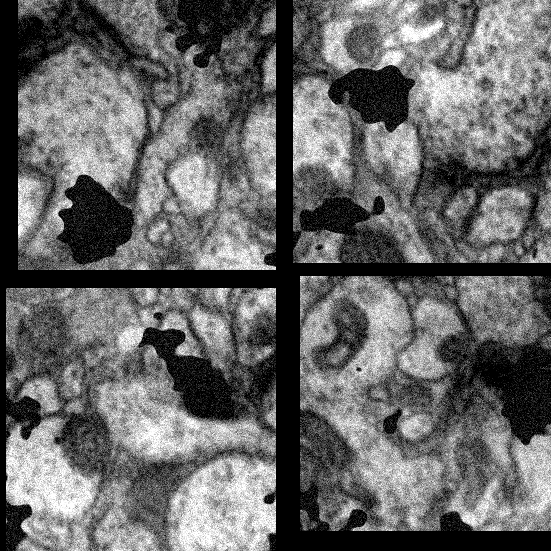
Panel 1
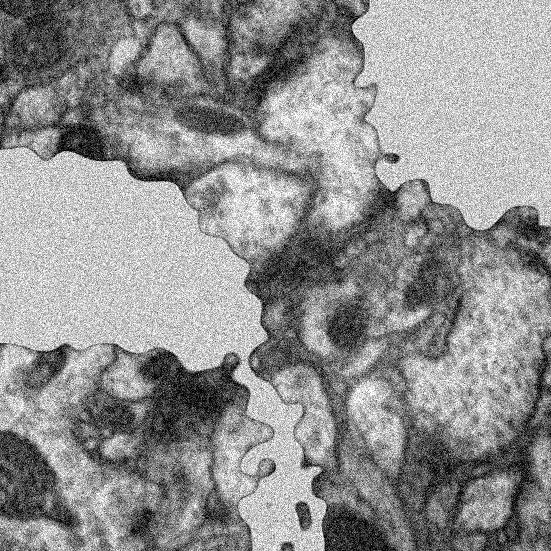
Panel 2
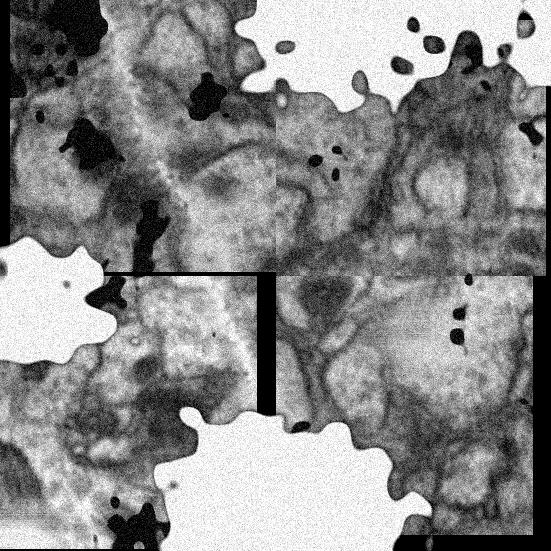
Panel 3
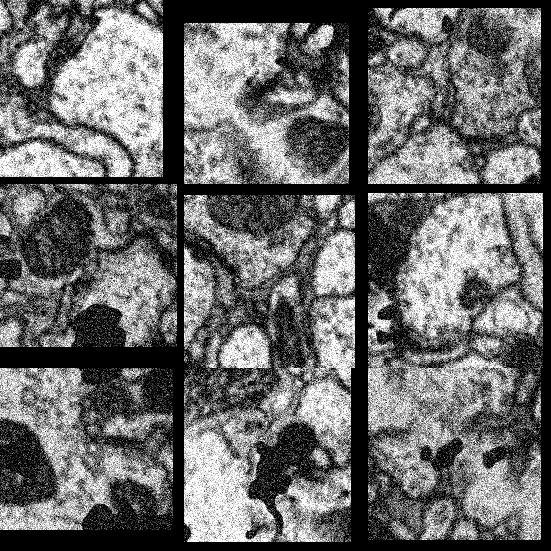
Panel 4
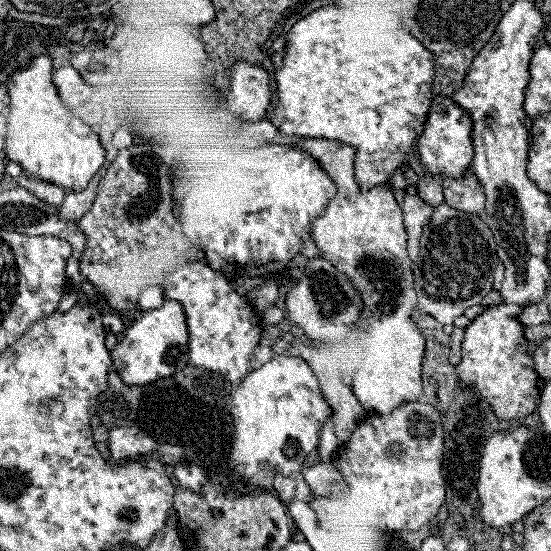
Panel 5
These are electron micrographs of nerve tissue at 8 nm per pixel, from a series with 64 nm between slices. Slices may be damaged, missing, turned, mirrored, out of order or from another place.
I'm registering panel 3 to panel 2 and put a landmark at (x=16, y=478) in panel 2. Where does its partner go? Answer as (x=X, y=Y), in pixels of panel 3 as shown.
(x=1, y=484)

